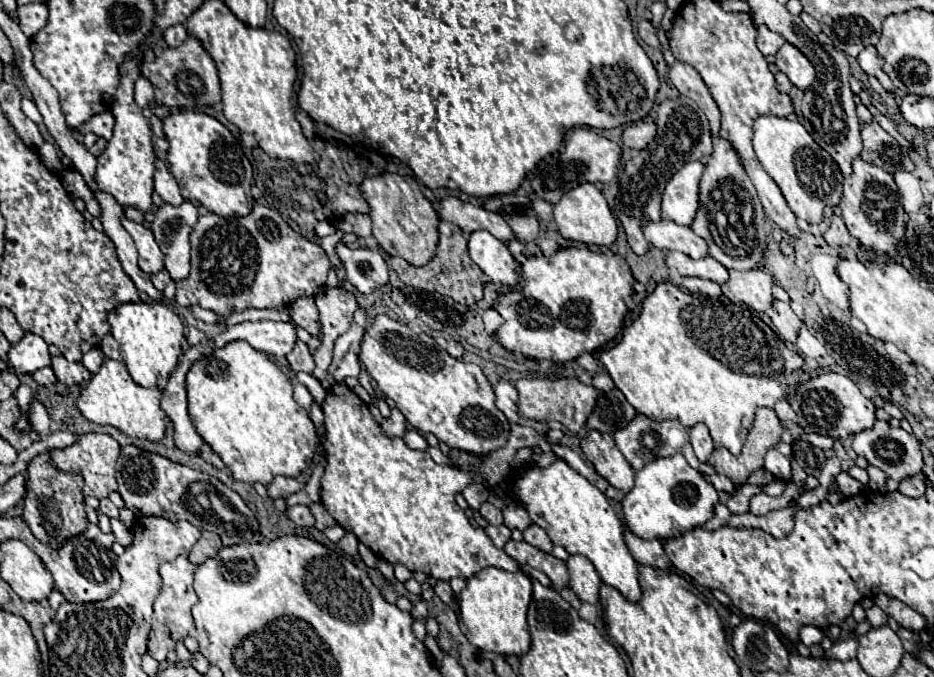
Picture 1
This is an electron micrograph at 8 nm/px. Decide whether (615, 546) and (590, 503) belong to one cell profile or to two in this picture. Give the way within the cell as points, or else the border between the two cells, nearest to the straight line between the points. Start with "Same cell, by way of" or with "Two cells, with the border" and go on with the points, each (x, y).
Same cell, by way of (604, 542)

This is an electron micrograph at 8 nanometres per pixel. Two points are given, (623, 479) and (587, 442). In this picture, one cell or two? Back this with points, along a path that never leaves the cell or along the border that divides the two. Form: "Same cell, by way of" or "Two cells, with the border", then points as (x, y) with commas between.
Same cell, by way of (618, 466), (606, 466)

